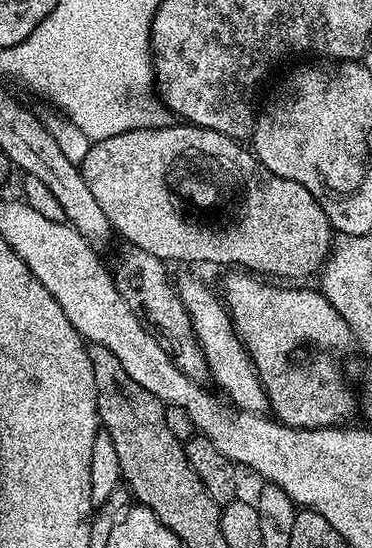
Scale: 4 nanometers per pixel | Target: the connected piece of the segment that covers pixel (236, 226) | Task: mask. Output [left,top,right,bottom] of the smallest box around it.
[79,123,334,279]

